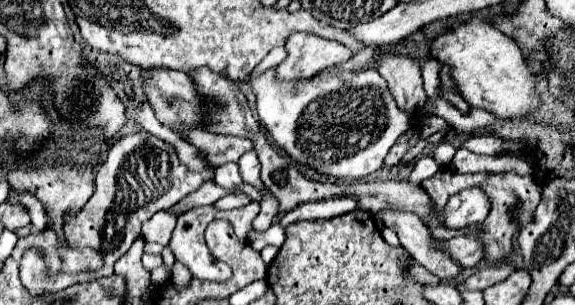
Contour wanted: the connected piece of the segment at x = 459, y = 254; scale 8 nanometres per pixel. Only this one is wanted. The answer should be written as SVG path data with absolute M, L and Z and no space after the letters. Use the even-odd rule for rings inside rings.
M479 235L453 237L449 241L441 241L441 245L435 243L435 249L447 251L451 261L455 261L463 269L475 267L483 261L483 245L479 243Z

